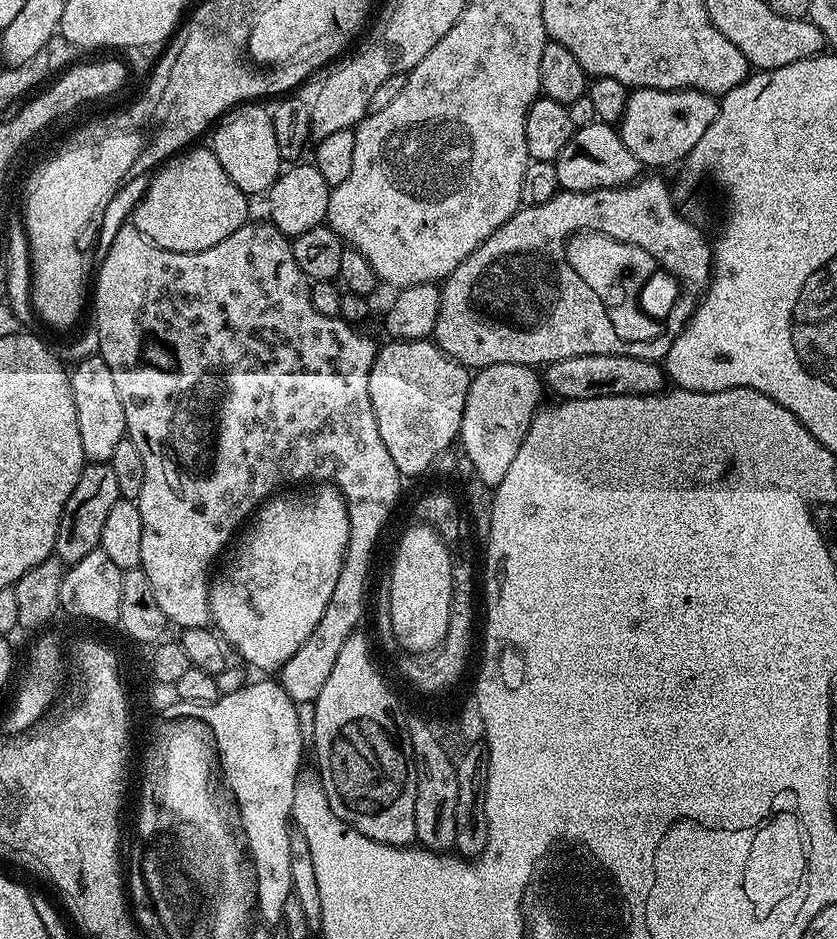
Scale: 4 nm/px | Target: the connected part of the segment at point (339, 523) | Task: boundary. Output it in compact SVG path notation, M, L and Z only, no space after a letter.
M320 482L307 490L292 490L287 494L276 494L265 500L256 509L247 527L239 533L234 547L227 553L227 556L229 555L228 561L226 561L227 556L223 561L223 564L225 563L224 569L220 573L218 573L219 571L215 573L208 589L210 610L212 611L211 623L214 625L215 631L230 645L231 651L233 648L246 663L253 664L256 668L261 668L264 671L261 673L272 674L279 670L304 645L306 638L310 638L310 634L314 634L314 626L318 626L318 622L322 622L322 614L326 614L326 606L330 606L330 598L334 594L334 586L338 586L338 574L342 574L344 555L348 549L349 534L350 522L348 521L348 507L344 502L344 495L336 488L333 488L331 484Z

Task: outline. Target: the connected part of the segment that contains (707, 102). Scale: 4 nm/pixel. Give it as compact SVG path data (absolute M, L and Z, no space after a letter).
M634 88L628 93L628 101L618 121L618 131L626 150L638 158L648 170L664 170L667 164L683 161L698 146L702 134L710 130L714 118L718 118L720 100L697 88Z

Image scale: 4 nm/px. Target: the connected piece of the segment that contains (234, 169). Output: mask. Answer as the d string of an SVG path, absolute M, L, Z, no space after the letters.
M245 102L229 108L210 132L210 147L214 158L222 162L222 170L226 170L230 182L234 182L234 186L246 194L267 193L282 171L278 142L274 138L272 113L262 105L260 102Z

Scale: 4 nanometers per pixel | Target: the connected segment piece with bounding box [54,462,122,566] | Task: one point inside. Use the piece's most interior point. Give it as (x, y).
(80, 529)

